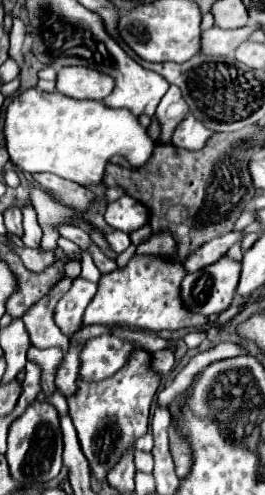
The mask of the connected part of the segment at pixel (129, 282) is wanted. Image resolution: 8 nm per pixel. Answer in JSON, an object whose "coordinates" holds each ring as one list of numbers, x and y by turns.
{"coordinates":[[177,253,169,257,133,255,125,267,117,267,115,271,101,275,97,295,85,309,83,321,85,325,105,325,111,329,119,325,131,325,153,333,207,325,209,319,191,311,181,299,181,281,185,275,187,271]]}

